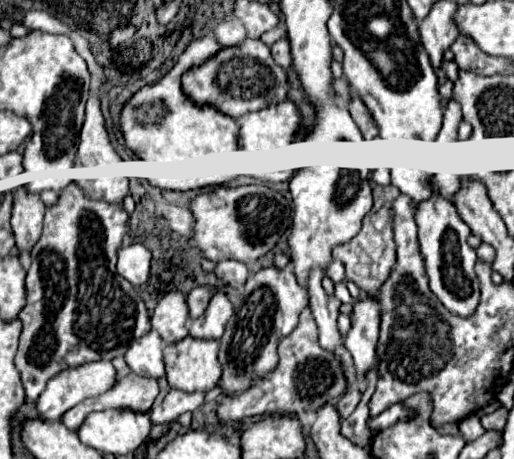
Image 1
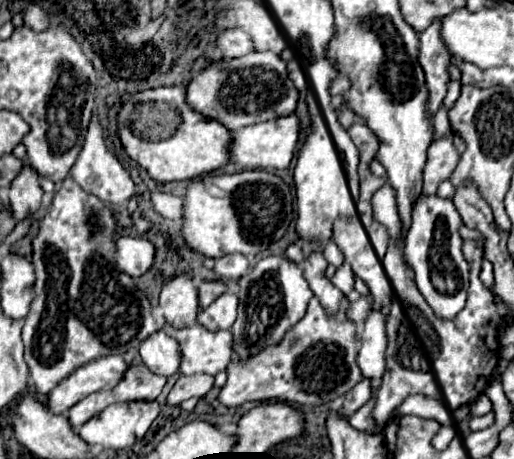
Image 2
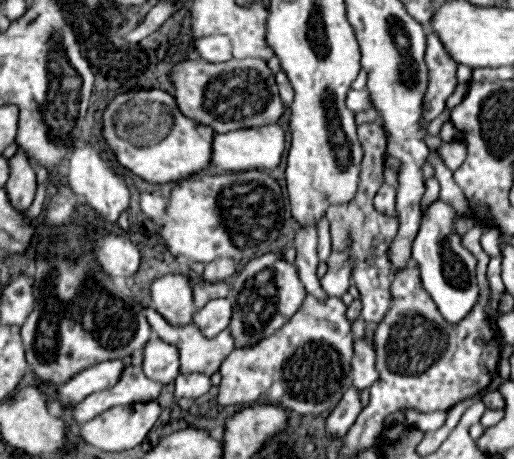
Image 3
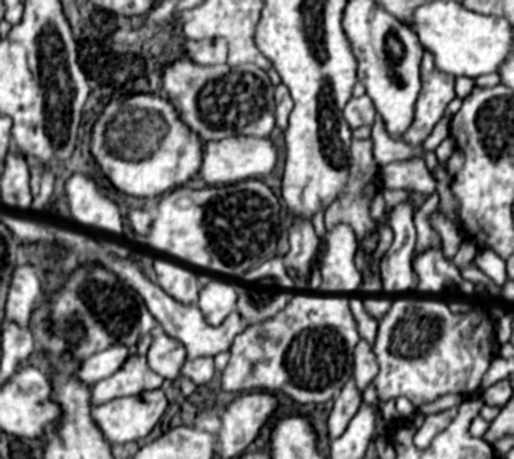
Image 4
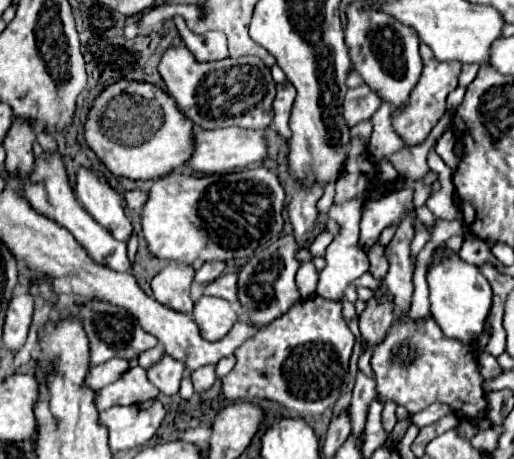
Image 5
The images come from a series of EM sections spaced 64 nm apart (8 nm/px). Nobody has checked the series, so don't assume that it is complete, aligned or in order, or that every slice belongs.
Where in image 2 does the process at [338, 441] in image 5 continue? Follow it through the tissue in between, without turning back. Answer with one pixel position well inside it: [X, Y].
[355, 401]

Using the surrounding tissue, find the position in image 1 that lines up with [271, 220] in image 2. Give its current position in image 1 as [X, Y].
[267, 227]

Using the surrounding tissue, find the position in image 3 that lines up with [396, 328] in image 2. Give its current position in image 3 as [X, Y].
[386, 333]

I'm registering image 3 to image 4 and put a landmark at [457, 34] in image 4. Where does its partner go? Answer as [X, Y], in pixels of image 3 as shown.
[459, 24]

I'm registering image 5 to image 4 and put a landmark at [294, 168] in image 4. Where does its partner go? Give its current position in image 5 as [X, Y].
[296, 158]

